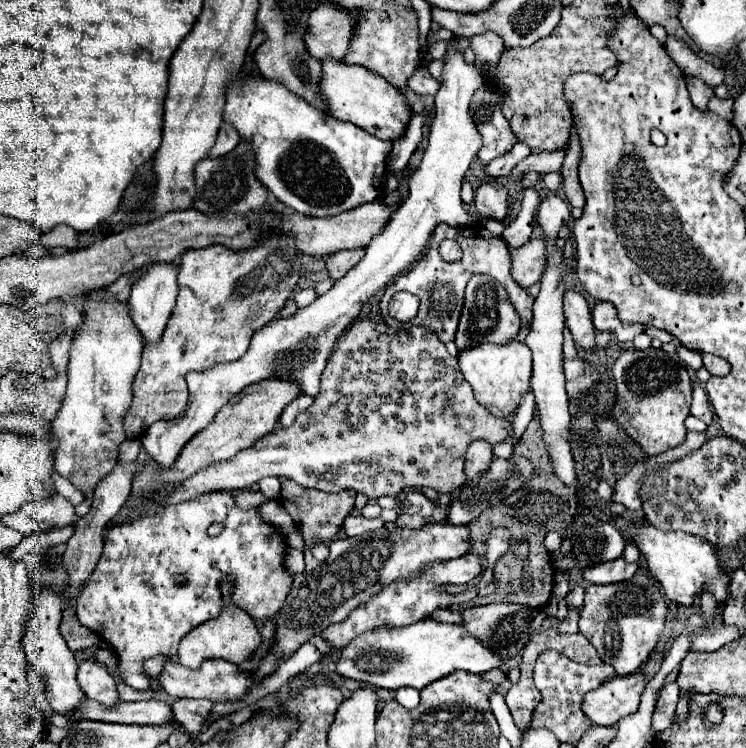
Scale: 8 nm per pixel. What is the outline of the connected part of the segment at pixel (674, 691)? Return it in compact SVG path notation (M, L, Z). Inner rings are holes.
M676 682L664 684L664 688L660 690L658 702L656 702L656 710L652 716L652 730L654 732L662 732L672 724L674 718L674 710L676 710L676 702L678 702L678 694L680 688Z

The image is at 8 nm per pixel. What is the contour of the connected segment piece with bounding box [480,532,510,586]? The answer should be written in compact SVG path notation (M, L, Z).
M490 532L488 544L486 544L486 560L488 560L488 570L482 576L482 586L492 582L492 572L494 572L494 564L496 560L506 554L510 548L510 532Z

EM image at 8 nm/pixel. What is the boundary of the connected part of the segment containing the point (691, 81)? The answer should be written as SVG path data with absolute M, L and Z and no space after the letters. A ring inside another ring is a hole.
M686 76L686 84L688 84L688 92L690 92L690 98L692 98L692 104L698 110L706 110L706 104L714 96L714 90L704 80L700 80L696 76Z

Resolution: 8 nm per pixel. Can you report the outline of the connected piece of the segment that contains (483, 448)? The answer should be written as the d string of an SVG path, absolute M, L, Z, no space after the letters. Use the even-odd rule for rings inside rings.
M476 440L466 450L466 478L474 480L476 476L484 474L494 460L492 446L486 440Z

